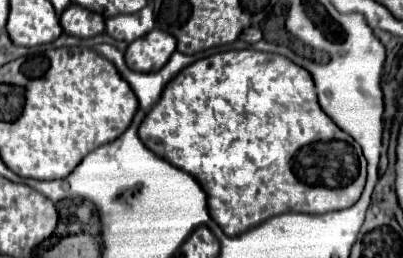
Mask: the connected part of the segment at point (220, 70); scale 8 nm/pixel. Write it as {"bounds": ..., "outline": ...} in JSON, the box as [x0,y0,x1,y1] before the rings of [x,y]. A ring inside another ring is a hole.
{"bounds":[139,50,367,236],"outline":[[[227,50],[189,64],[175,76],[139,126],[141,142],[159,158],[191,174],[207,194],[211,218],[227,236],[285,212],[325,214],[353,206],[363,192],[367,162],[361,146],[321,110],[311,74],[285,56]]]}

